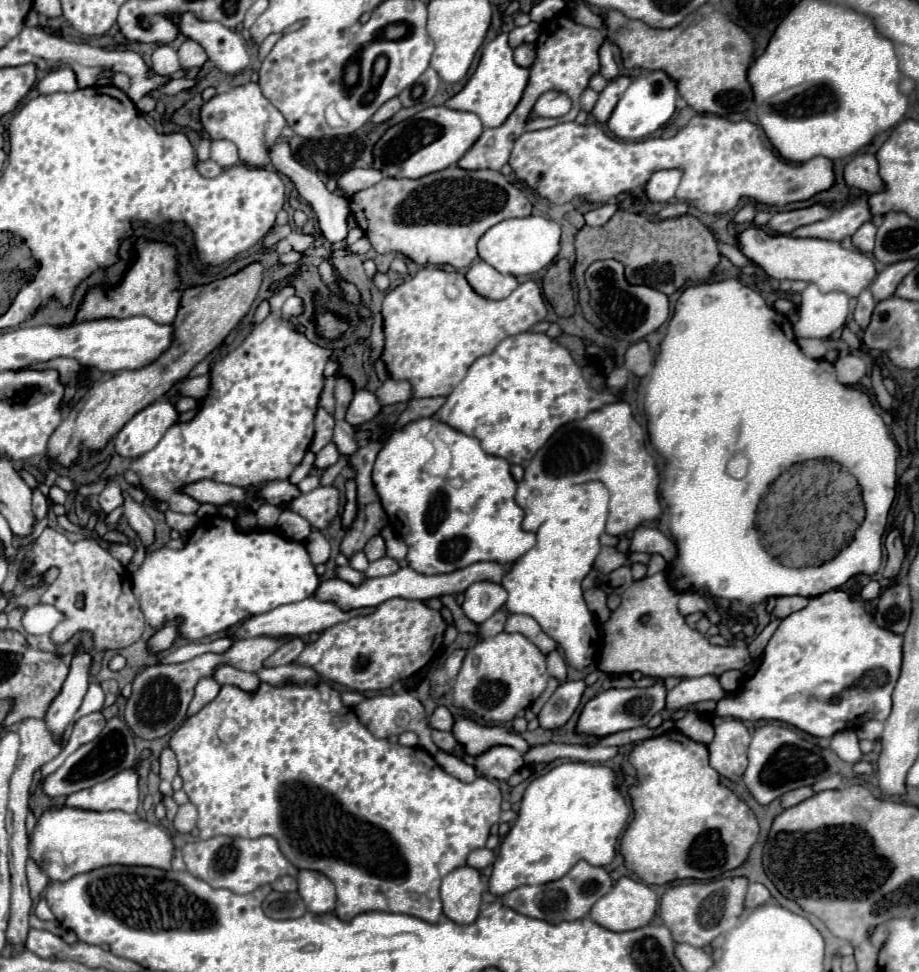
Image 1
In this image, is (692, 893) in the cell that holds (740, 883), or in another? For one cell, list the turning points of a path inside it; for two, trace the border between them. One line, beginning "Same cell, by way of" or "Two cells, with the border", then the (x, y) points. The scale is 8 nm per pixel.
Same cell, by way of (716, 887)

